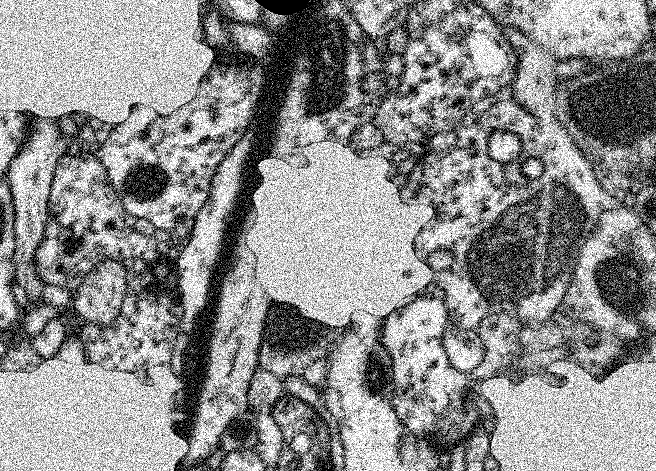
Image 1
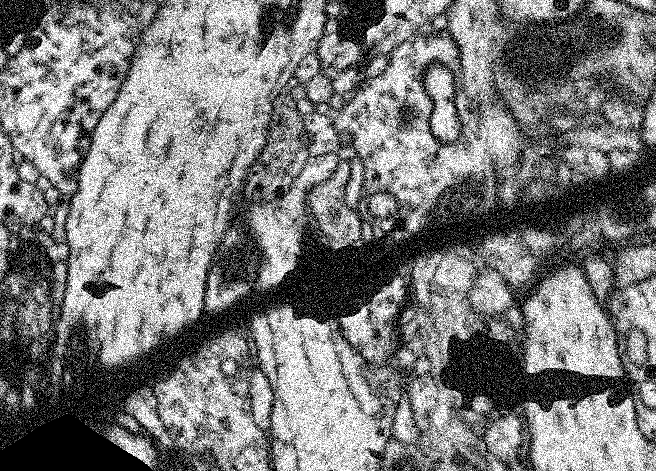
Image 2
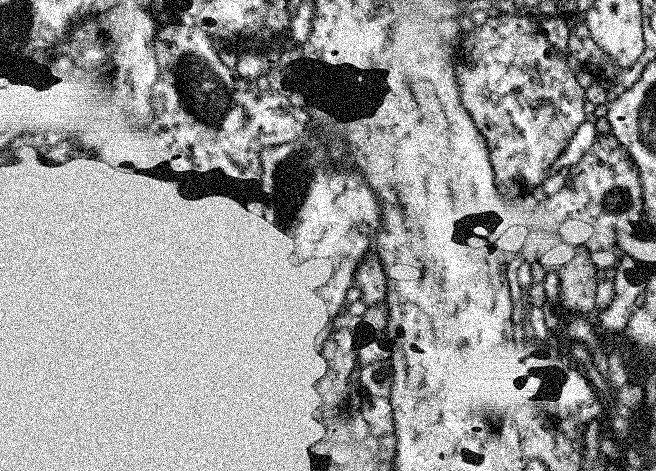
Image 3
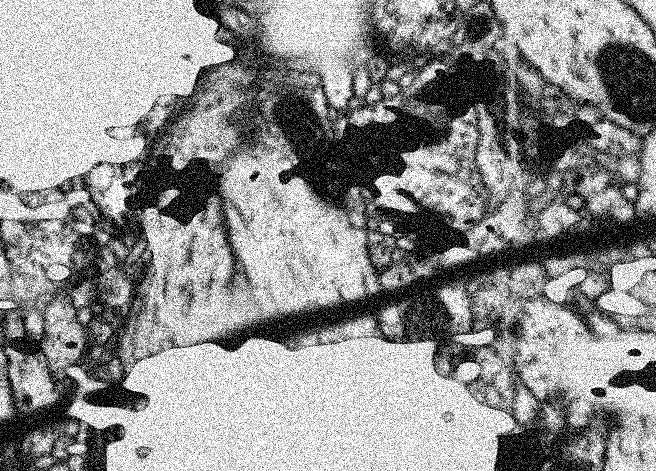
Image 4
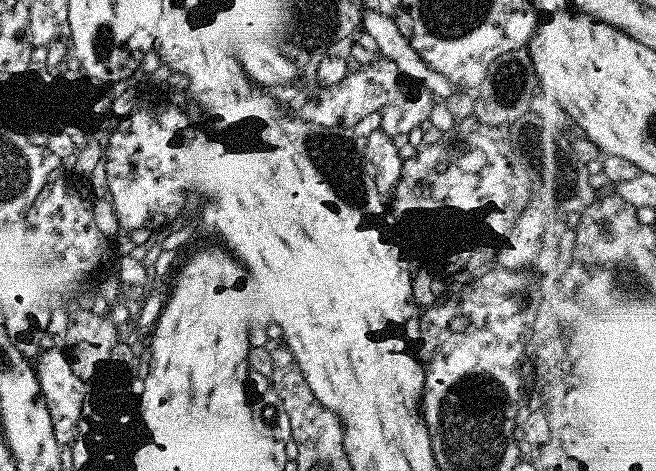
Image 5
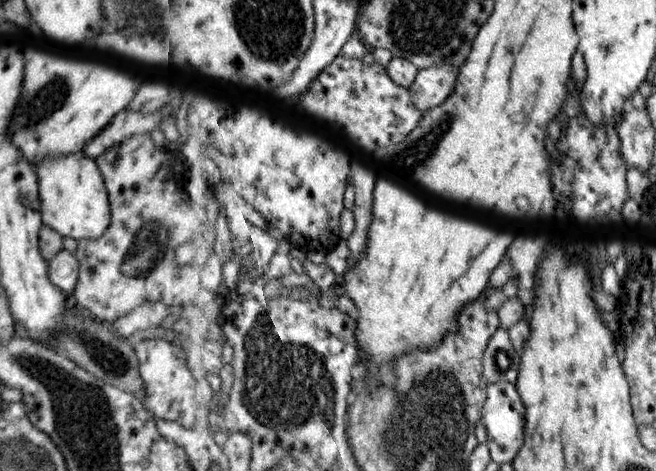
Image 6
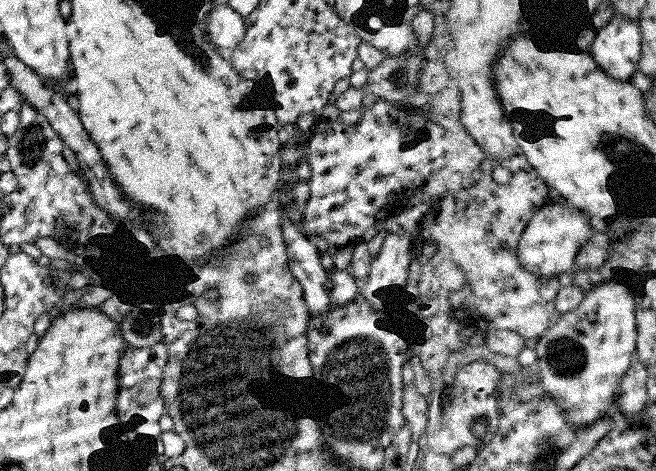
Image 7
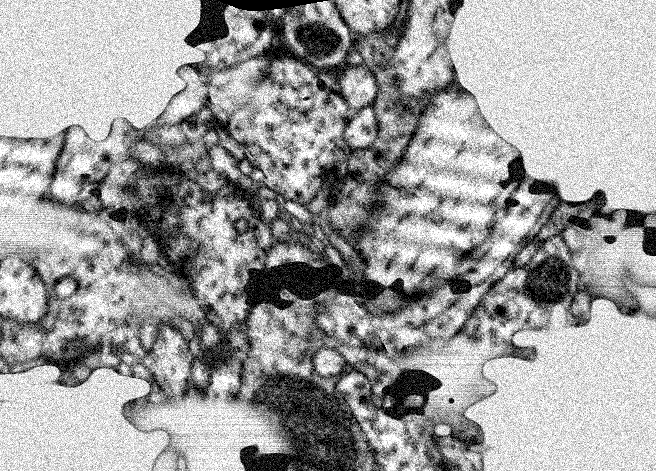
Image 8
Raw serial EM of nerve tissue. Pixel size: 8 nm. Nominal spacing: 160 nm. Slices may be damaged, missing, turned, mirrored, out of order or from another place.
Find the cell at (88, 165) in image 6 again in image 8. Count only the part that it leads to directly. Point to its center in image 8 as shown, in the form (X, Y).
(13, 290)

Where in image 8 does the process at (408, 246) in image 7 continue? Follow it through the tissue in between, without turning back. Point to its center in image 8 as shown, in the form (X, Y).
(170, 361)

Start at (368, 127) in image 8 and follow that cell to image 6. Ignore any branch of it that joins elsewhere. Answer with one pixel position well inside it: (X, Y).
(433, 86)

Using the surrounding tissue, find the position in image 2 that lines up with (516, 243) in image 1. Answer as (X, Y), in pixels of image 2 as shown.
(462, 197)

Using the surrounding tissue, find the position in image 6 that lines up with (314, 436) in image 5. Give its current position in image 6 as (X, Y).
(454, 397)

